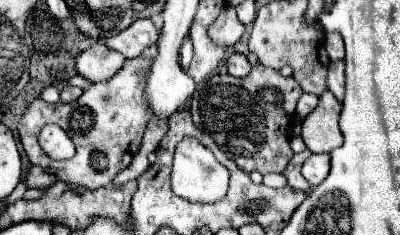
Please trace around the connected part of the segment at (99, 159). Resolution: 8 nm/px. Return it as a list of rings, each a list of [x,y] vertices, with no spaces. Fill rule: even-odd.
[[[149,47],[137,59],[127,59],[121,71],[113,75],[109,81],[93,83],[77,101],[71,103],[45,103],[35,99],[23,113],[19,123],[19,135],[23,149],[33,165],[41,165],[47,173],[55,175],[59,181],[65,181],[72,187],[82,186],[95,190],[109,187],[117,173],[124,170],[138,153],[145,127],[151,119],[151,111],[147,111],[145,101],[145,85],[147,85],[147,71],[157,55],[155,47]],[[43,123],[57,123],[71,141],[75,143],[75,155],[69,161],[51,161],[41,147],[37,147],[39,127]]]

